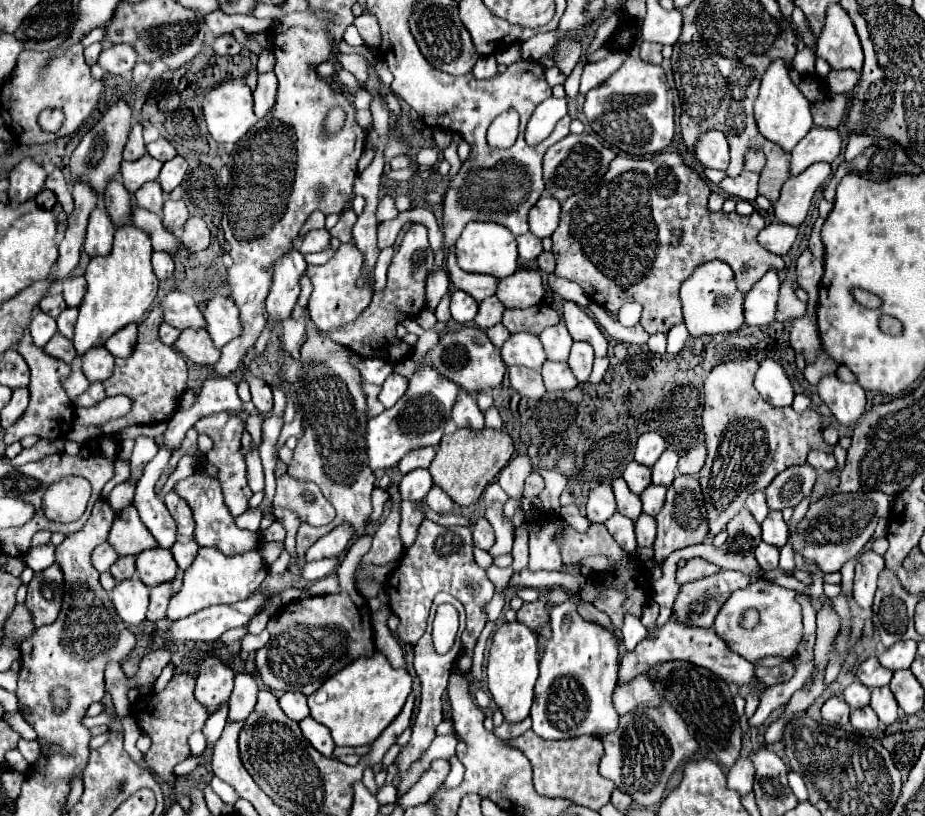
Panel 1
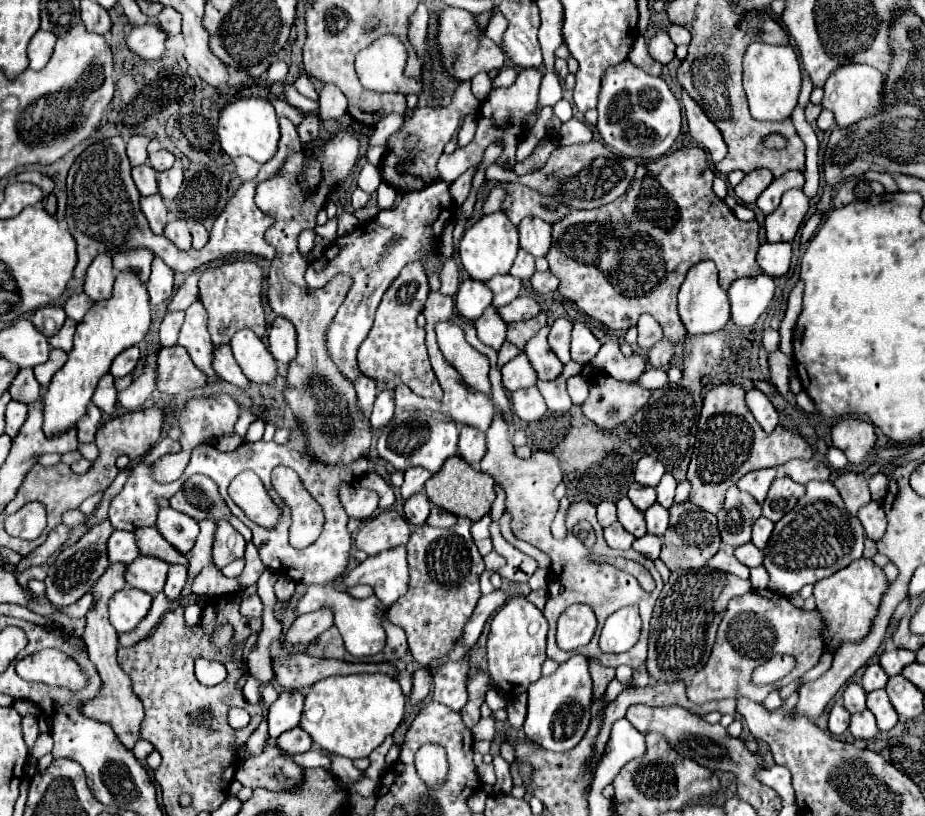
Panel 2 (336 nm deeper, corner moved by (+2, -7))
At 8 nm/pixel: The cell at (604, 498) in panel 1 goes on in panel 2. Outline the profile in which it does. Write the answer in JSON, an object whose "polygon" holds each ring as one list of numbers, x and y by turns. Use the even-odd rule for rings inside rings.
{"polygon":[[603,500,599,506,597,506,597,522,607,528,611,526,613,522,617,522,617,510,615,510,615,504,611,500]]}

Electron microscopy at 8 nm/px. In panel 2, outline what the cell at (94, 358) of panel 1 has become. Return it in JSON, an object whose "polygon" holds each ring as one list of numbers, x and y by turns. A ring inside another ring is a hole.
{"polygon":[[105,374,99,380,99,386,93,394,93,402,109,416,115,412,115,408,117,408,117,390,113,386,113,376,111,374]]}

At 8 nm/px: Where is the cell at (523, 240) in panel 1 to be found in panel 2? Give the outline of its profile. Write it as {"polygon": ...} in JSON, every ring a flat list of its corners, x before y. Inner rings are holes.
{"polygon":[[519,250,509,274,523,280,523,278,531,278,533,272,535,272,535,258,531,254,527,254,525,250]]}

